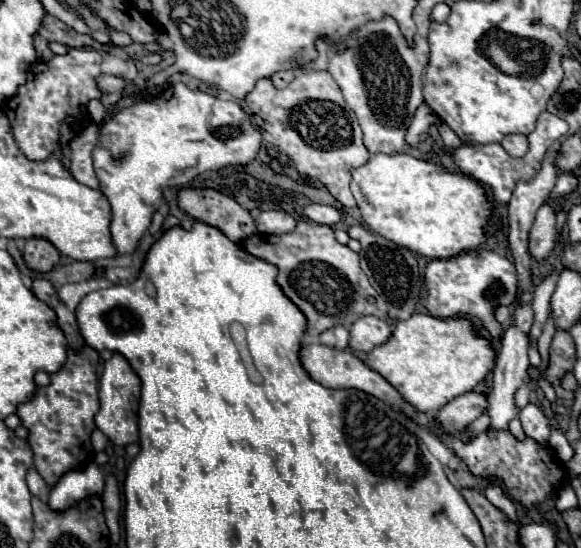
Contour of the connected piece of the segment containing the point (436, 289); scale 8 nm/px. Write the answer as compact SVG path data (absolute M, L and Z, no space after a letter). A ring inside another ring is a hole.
M474 249L456 258L432 260L424 270L424 284L428 290L426 310L434 318L474 318L488 332L486 338L498 342L504 334L502 324L494 318L498 306L510 306L518 296L518 276L514 264L488 249Z

